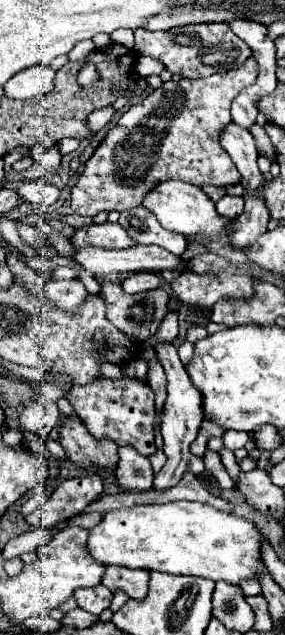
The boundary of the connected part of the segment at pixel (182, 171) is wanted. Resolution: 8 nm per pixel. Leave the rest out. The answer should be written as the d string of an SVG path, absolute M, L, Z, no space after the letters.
M254 55L244 65L206 79L166 81L144 101L132 105L86 161L84 173L72 187L72 211L94 217L100 211L126 211L140 205L142 197L160 181L180 179L190 185L230 187L242 181L238 167L220 145L222 129L232 121L230 107L238 91L258 79Z

